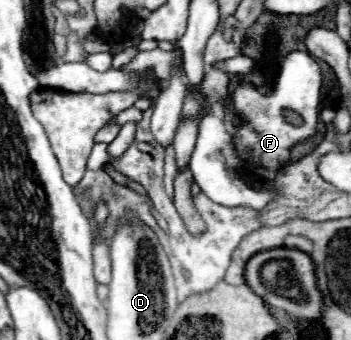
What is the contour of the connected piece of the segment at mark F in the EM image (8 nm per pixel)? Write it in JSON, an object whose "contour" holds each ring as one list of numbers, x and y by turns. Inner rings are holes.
{"contour":[[290,52,282,62,282,70,274,88,268,95,262,95,250,84,240,84,232,94,234,110,244,118,240,126,236,126,240,136,234,136,234,144,238,154,250,164,274,166,280,170,290,156,290,146,301,142,316,133,321,102,322,72,320,66,308,52],[284,110,296,112,302,118,302,124,288,124]]}

